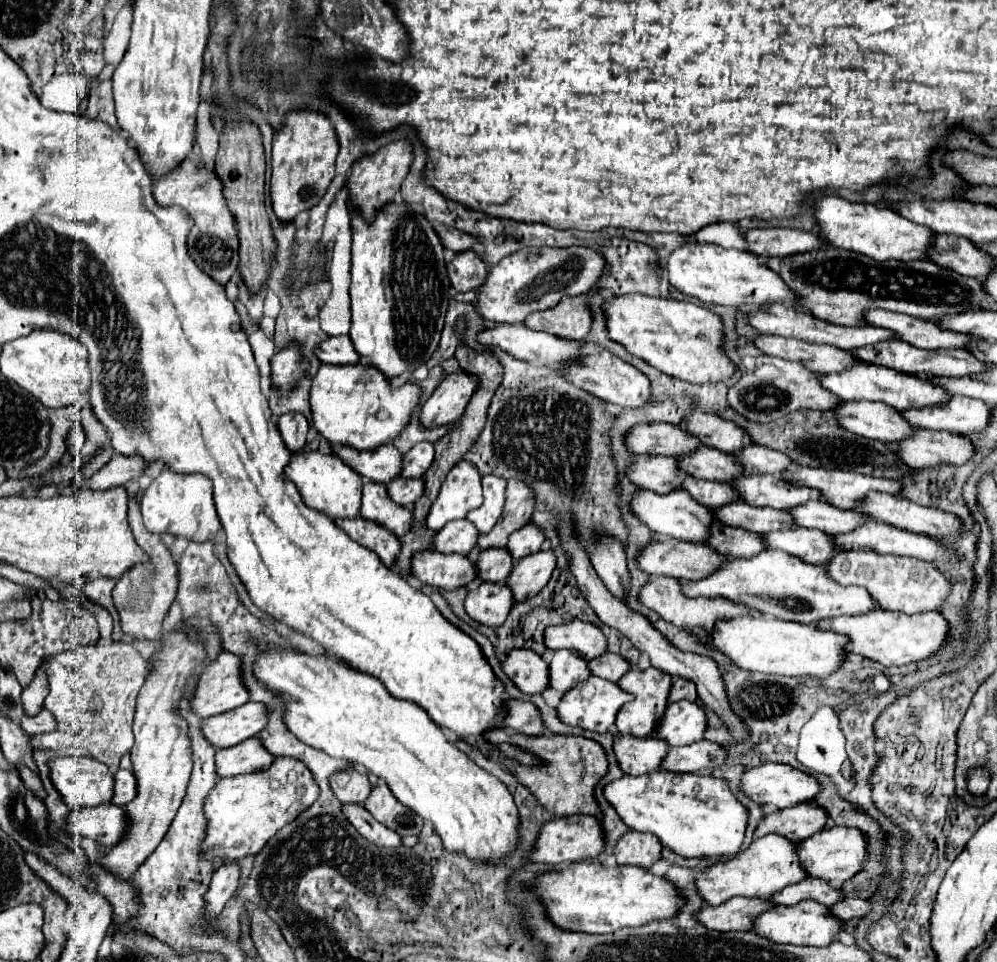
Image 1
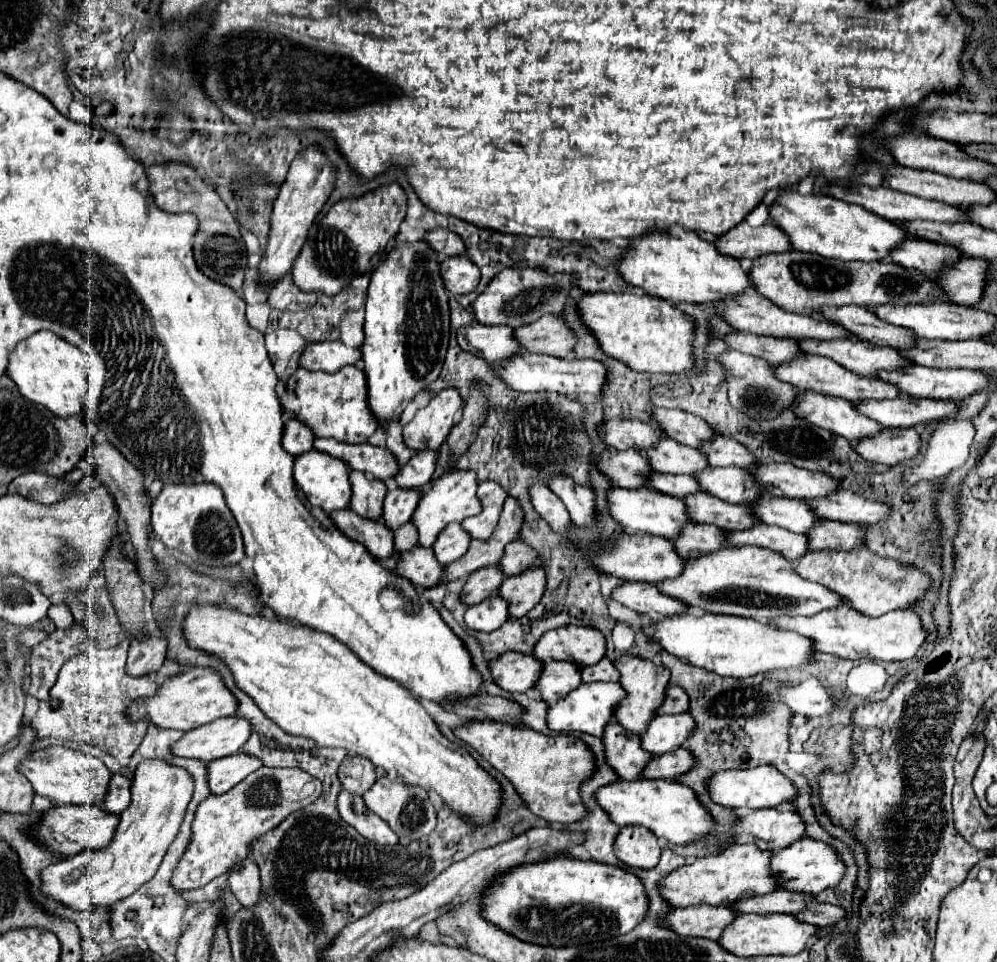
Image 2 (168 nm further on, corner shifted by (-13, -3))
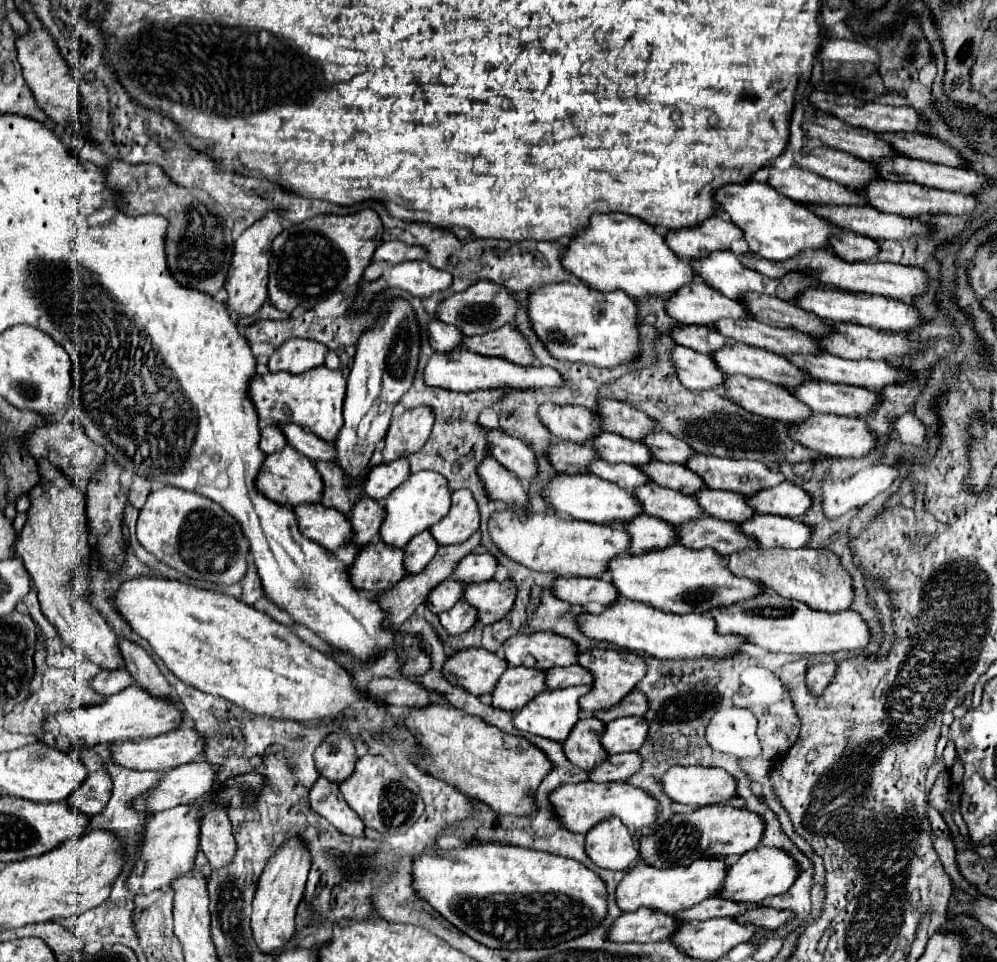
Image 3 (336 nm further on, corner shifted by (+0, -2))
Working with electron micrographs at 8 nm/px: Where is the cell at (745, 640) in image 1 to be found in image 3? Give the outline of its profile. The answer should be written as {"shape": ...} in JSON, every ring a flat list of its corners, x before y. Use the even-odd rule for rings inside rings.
{"shape":[[634,600,616,602,602,614,580,614,578,624,582,626,582,632,594,640,612,642,614,646,626,648,630,652,644,652,662,660,694,662,710,658,714,662,720,662,724,658,734,658,742,654,742,646,746,644,744,636,718,634,716,622,710,616,695,612,684,615,660,612,658,608,650,608,648,604]]}

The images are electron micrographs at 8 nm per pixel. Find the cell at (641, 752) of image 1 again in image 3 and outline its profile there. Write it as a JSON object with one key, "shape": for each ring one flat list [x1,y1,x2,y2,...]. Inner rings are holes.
{"shape":[[594,716,578,720,574,732,570,732,570,740,564,742,564,752,568,760,588,772,598,764,604,764,610,756,600,742,604,730,606,724,602,720,596,720]]}

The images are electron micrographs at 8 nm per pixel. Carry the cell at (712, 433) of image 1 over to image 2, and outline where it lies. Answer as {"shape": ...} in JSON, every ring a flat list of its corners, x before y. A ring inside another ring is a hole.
{"shape":[[655,407,655,425,673,441,679,441,681,445,699,447,711,437,715,437,713,429,699,421,699,417,679,411,679,409,663,409]]}

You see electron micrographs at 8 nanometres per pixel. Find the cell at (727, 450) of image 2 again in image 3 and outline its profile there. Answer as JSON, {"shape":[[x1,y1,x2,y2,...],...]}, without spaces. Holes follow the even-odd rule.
{"shape":[[664,430,650,436,650,440,644,440,644,444,650,444,654,458,660,462,686,464,696,454,696,450,688,442,672,436,670,432,664,432]]}

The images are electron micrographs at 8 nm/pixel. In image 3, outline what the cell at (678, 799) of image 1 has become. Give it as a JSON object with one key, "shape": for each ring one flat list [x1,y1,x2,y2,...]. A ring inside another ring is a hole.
{"shape":[[588,780,588,782,580,782,580,784,560,786,560,788,556,788,554,794,550,794,550,802,556,808,558,820,562,820,562,824,566,824,566,828,570,828,574,832,582,832,582,834,586,834,598,822,612,818,612,816,618,816,622,820,622,824,628,826,628,830,634,834,638,830,644,830,644,828,650,828,652,824,656,824,658,814,660,814,658,800,650,792,636,788,632,784,626,784,626,782,598,784,598,782]]}

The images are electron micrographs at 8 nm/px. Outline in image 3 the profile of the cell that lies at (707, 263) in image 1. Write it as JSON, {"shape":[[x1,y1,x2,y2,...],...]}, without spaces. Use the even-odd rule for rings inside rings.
{"shape":[[620,212,594,216,590,228,574,236,570,242,564,254,564,268,586,282,590,288,600,292,622,290,632,298,668,298,680,288,692,284,696,278,690,262,676,256,666,244,666,238,658,234,654,226,636,216,622,216]]}

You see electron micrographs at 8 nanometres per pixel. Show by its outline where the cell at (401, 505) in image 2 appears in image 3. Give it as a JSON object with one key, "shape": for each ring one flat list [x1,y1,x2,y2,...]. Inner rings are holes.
{"shape":[[362,496,356,508,352,510,352,524,354,532,358,532,358,544,368,544,380,530,384,522,386,510,382,504,372,500,370,496]]}

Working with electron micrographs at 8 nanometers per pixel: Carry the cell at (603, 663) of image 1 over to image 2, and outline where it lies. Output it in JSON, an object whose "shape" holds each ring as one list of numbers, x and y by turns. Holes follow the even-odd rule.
{"shape":[[603,657,597,665,583,667,581,669,581,679,583,679,583,683,593,683,593,681,619,681,619,671,615,669,615,665,607,657]]}

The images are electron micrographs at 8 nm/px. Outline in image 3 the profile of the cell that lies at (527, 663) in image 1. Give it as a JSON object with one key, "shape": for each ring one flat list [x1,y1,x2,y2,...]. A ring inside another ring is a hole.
{"shape":[[466,648,450,656,446,662,446,676,452,684,482,696,494,692,494,684,498,684,506,668,506,660,498,658,494,652,486,648]]}

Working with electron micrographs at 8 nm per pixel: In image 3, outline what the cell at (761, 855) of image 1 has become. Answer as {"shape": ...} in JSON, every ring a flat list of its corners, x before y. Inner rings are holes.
{"shape":[[698,858,690,866,674,866,674,868,654,868,644,862,636,862,636,866,624,876,624,880,616,888,618,906,624,912,634,912,642,906,678,914,694,904,700,904,706,898,718,896,724,888,728,874,728,864,724,858]]}

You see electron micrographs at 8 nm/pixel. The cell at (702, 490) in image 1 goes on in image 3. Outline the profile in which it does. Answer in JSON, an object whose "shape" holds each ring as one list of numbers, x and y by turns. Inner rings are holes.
{"shape":[[598,460,598,464,594,464,590,472,594,472,596,476,602,476,604,480,618,484,620,488,626,488,628,492,634,492,636,488,650,482,648,474,642,472,640,468,634,468,632,464,610,464,606,460]]}

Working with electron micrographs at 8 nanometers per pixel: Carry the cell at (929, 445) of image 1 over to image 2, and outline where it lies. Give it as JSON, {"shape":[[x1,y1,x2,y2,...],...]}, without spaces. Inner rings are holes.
{"shape":[[883,429,875,437,863,437,853,443,853,449,871,463,883,463,887,467,911,461,921,447,917,429]]}

